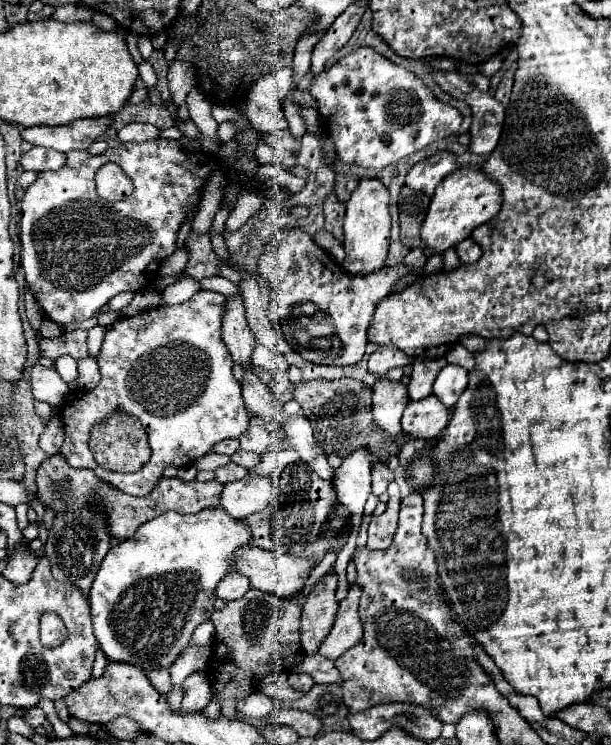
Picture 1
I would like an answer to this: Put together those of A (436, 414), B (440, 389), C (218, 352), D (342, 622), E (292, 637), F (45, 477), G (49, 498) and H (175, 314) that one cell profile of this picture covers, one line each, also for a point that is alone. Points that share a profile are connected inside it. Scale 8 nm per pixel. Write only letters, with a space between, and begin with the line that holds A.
A
B
C H
D
E
F G

